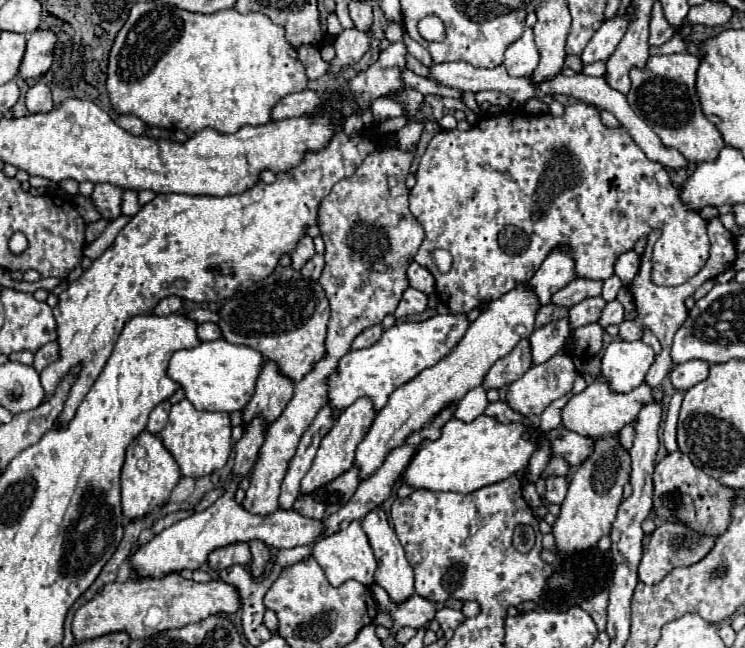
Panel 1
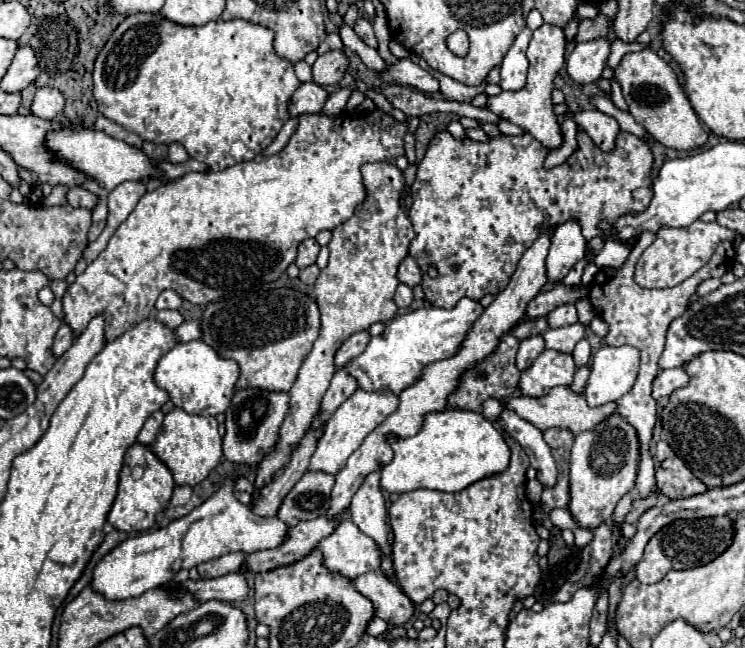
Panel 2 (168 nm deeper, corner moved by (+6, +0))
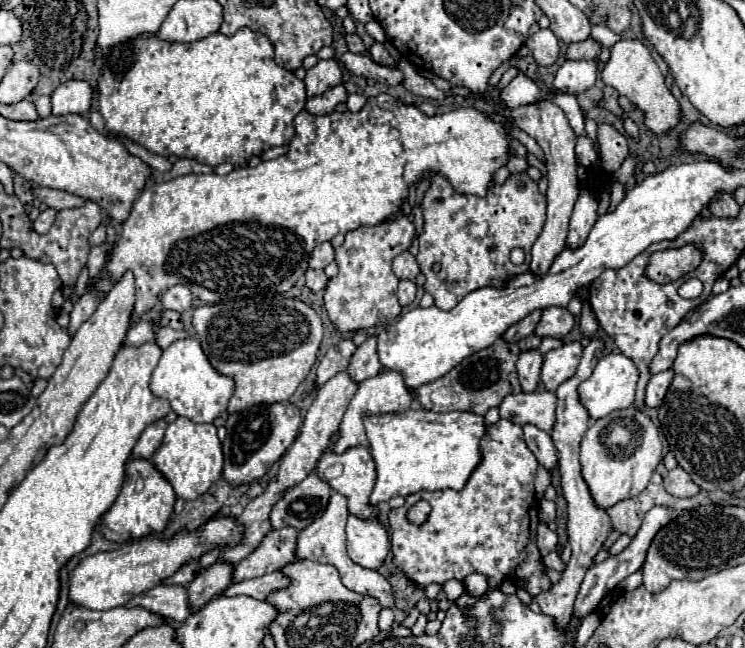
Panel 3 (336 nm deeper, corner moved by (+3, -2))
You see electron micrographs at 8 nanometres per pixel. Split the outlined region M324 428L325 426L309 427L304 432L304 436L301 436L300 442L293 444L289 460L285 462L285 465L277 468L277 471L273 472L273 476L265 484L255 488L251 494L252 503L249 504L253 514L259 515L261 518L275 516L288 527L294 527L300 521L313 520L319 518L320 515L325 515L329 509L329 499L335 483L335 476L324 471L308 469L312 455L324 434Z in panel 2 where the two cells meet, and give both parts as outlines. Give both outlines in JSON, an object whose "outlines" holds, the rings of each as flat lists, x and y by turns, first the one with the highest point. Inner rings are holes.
{"outlines":[[[325,426,319,428,309,427,301,436,298,444,293,444,290,449,289,460,281,468,277,468,273,472,273,476,269,478,259,488,255,488,252,496,252,503,249,505,253,514,259,515,261,518,272,518,277,515,281,500,292,490,296,485,297,480,308,472,310,460,320,438,324,434]],[[308,471,297,480,292,490,281,500,277,517,288,527,304,520,313,520,325,515,329,509,330,494,335,476,324,471]]]}

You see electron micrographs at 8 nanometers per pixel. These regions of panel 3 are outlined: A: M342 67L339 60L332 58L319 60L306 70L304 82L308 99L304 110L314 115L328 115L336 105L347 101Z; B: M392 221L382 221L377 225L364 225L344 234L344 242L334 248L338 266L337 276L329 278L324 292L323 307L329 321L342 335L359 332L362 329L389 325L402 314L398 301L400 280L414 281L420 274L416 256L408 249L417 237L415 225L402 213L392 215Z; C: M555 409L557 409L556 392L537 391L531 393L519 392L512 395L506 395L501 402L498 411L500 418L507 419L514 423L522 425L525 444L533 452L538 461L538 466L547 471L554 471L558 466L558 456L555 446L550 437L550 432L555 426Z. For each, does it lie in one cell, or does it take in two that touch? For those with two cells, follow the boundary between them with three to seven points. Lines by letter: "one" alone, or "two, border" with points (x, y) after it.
A: two, border (342, 84), (336, 84), (320, 94), (307, 97)
B: two, border (407, 250), (400, 252), (391, 263), (392, 271), (399, 280)
C: two, border (522, 425), (525, 423), (534, 424), (549, 432)

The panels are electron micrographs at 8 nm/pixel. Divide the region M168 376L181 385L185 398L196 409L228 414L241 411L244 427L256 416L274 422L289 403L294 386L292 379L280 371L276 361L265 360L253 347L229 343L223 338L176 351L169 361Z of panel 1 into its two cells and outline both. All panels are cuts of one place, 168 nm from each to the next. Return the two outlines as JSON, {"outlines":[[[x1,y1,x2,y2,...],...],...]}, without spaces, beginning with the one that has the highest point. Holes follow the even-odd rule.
{"outlines":[[[221,338,176,351,169,361,168,376,181,385,185,398,196,409,230,414,234,411,242,412,250,402,264,363,265,357,257,349,229,343]],[[265,360,254,395,242,411,243,426,256,416,264,417,269,423,274,422,289,403,293,394,294,382,278,368,276,361]]]}

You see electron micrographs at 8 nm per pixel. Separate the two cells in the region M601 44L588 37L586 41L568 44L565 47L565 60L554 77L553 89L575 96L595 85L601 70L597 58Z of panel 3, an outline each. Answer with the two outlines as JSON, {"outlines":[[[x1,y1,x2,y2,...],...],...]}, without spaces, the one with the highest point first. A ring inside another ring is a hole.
{"outlines":[[[593,36,588,37,586,41,575,42,568,44,565,47,566,60,591,60,597,59,601,51,601,44,593,39]],[[597,59,564,60,563,65,554,77,553,89,567,92,575,96,595,85,601,70,601,63]]]}

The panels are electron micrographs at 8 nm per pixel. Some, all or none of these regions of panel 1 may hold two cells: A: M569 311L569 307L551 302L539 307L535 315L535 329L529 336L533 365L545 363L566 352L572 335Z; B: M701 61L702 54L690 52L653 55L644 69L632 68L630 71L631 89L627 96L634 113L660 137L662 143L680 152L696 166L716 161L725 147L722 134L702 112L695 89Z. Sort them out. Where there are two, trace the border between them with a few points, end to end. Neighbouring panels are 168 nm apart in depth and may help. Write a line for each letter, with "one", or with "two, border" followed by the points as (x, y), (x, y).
A: two, border (568, 317), (563, 316), (535, 328)
B: one

